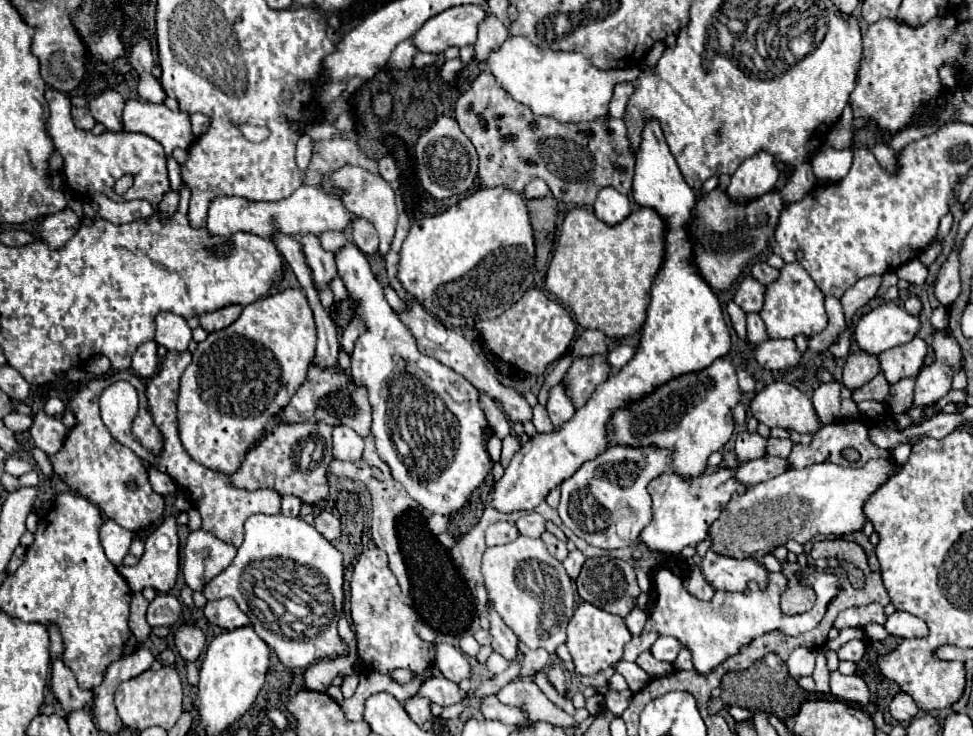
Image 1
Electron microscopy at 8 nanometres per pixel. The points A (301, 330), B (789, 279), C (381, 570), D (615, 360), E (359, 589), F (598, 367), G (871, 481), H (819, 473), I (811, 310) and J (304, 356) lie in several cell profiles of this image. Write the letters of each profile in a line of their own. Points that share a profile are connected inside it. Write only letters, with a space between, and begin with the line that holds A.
A J
B I
C E
D
F
G H

